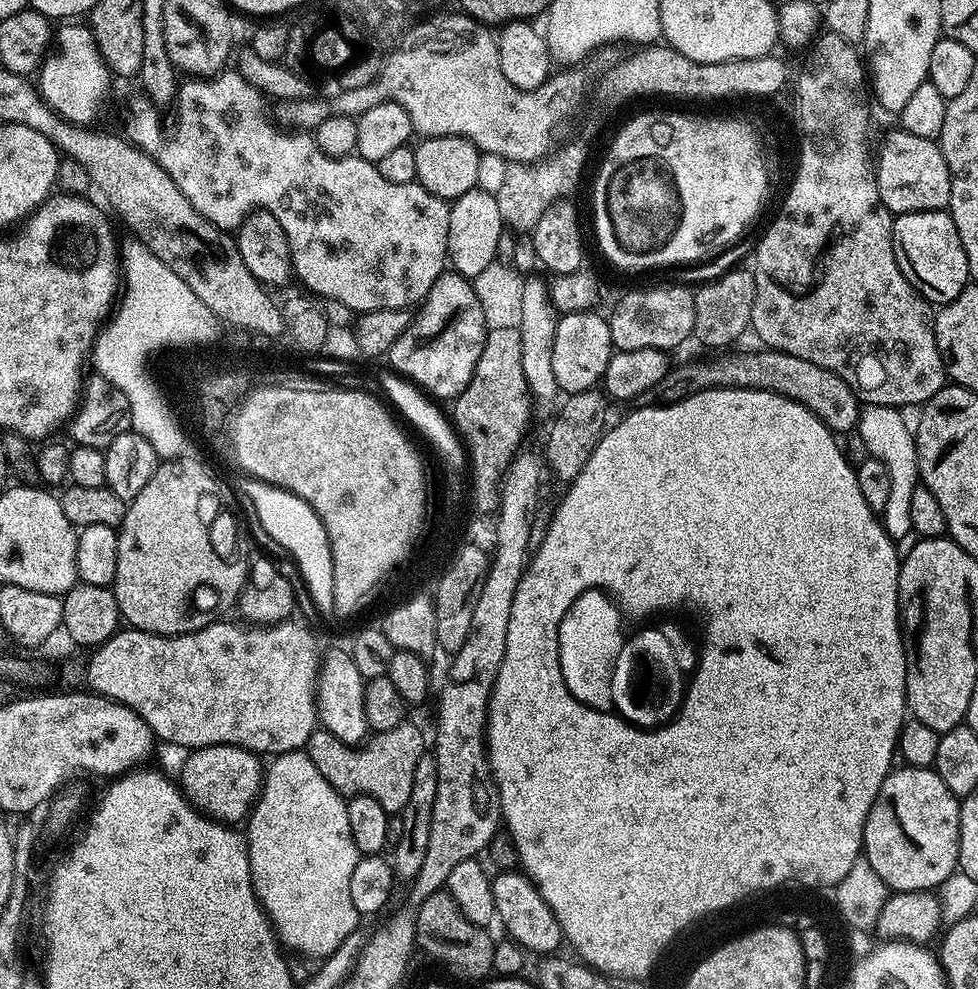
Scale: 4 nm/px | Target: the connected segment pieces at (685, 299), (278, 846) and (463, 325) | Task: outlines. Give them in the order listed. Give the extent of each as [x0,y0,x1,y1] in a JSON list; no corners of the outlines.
[[607,284,695,353],[246,751,362,958],[386,270,489,402]]

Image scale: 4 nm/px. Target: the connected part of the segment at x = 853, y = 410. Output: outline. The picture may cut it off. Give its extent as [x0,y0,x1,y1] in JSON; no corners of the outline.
[638,349,860,434]

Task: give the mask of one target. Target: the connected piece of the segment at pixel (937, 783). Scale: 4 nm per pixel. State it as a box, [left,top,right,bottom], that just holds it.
[862,766,960,892]

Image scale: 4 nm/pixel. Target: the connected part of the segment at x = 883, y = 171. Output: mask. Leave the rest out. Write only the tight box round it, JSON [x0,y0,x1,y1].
[874,130,952,212]

